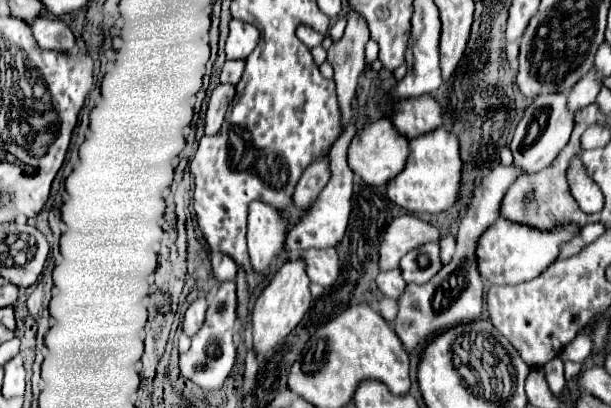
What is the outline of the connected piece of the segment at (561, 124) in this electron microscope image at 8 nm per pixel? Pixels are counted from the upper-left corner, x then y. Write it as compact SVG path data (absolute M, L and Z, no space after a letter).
M567 92L541 94L525 110L511 142L513 166L521 168L523 174L541 172L541 168L547 168L557 158L557 152L561 152L561 148L569 142L573 130L573 116L567 112L565 102L567 102Z

